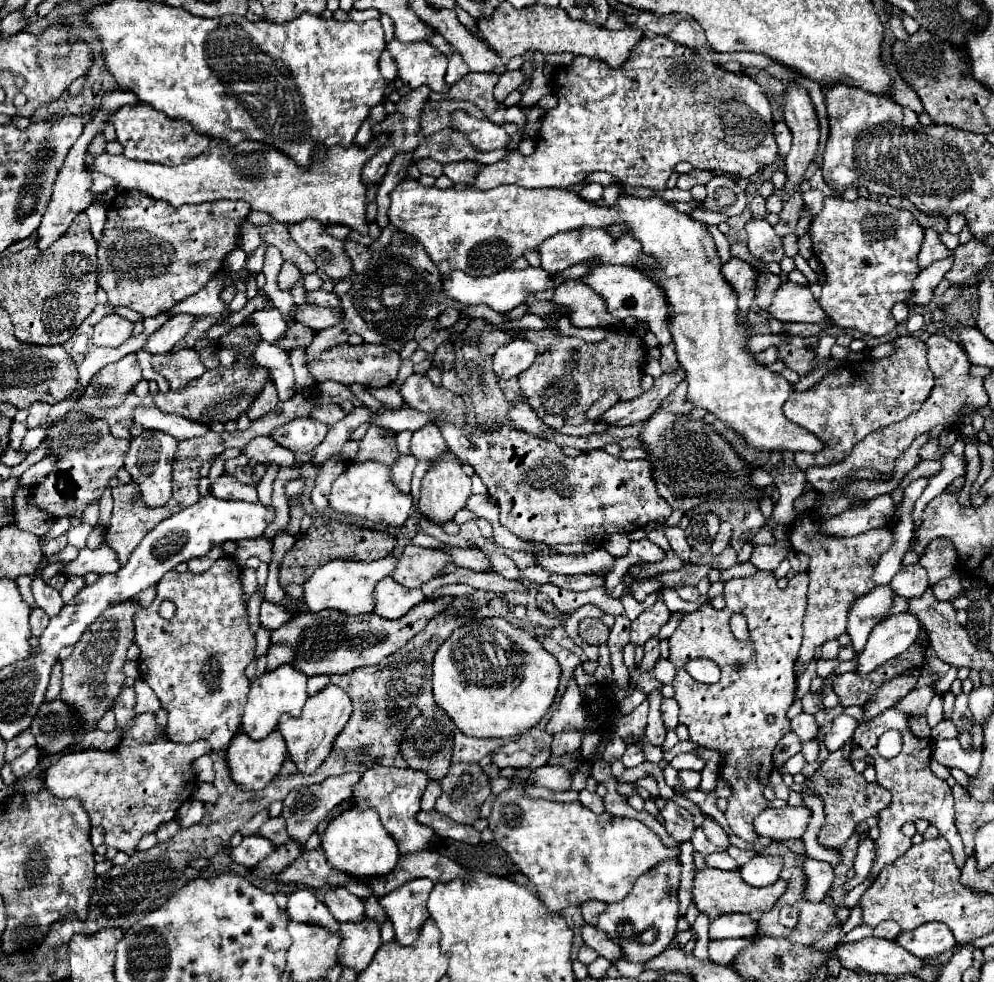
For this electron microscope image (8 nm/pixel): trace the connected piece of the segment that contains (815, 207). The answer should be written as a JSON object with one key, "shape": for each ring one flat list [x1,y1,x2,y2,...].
{"shape":[[811,188,803,194,803,201,811,208,811,221,823,208,824,197,819,190]]}

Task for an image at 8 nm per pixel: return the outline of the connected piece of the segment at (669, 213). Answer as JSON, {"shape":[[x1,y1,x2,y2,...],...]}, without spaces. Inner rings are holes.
{"shape":[[405,179,393,191,393,203,389,207,389,221,403,233,413,235,429,253,433,263,437,265,441,275,449,275,449,271,465,271,467,275,489,277,497,271,511,267,511,263,523,257,527,251,537,251,541,243,555,233,573,231,581,227,599,227,609,229,613,225,621,225,625,233,633,235,641,241,645,255,655,259,655,267,637,267,649,279,655,279,659,287,663,287,665,301,669,307,669,331,673,335,673,343,677,347,677,361,685,369,685,381,689,383,687,401,705,409,723,421,739,439,745,441,747,447,755,451,805,451,817,453,821,451,821,441,815,435,809,435,803,427,797,427,793,421,785,419,783,403,793,393,793,385,781,375,769,371,765,365,755,361,755,353,747,349,749,339,753,337,753,325,741,327,741,319,737,319,737,297,733,295,733,287,721,279,721,261,715,249,715,241,703,221,693,219,687,213,677,211,663,197,637,197,621,193,615,205,607,205,605,199,589,201,569,189,523,189,517,185,501,185,497,189,481,191,477,187,467,189,437,189,423,187,413,179]]}

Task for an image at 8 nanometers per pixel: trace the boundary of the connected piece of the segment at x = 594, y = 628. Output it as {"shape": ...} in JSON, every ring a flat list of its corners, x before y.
{"shape":[[583,619,579,623,579,637,589,645,599,645,607,641,609,627,601,619]]}

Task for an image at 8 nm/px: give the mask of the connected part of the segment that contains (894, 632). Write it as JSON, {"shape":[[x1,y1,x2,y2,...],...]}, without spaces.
{"shape":[[913,613,891,615,877,623,867,639,865,649,859,655,857,671,871,673,877,665,907,651,919,637,919,619]]}

